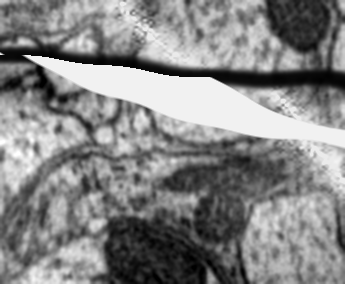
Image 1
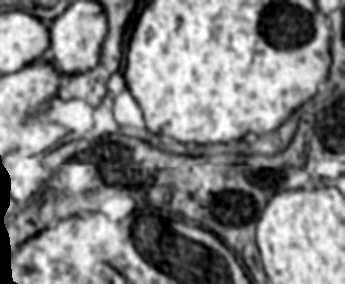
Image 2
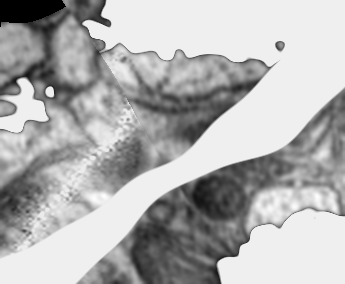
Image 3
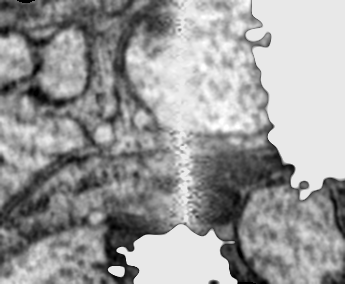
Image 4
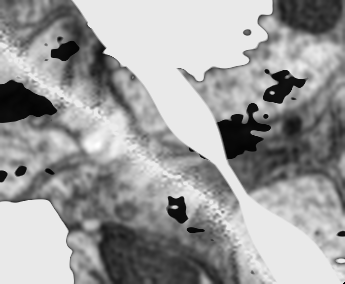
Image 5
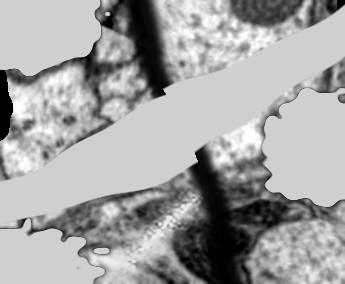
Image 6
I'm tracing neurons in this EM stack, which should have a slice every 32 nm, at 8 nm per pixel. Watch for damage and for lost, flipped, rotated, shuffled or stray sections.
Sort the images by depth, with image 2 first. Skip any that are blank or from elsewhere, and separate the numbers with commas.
2, 6, 3, 5, 1, 4

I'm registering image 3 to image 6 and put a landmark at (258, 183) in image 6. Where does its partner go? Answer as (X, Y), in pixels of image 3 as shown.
(289, 156)

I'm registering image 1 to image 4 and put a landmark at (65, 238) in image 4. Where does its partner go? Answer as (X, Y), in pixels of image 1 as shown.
(62, 256)

